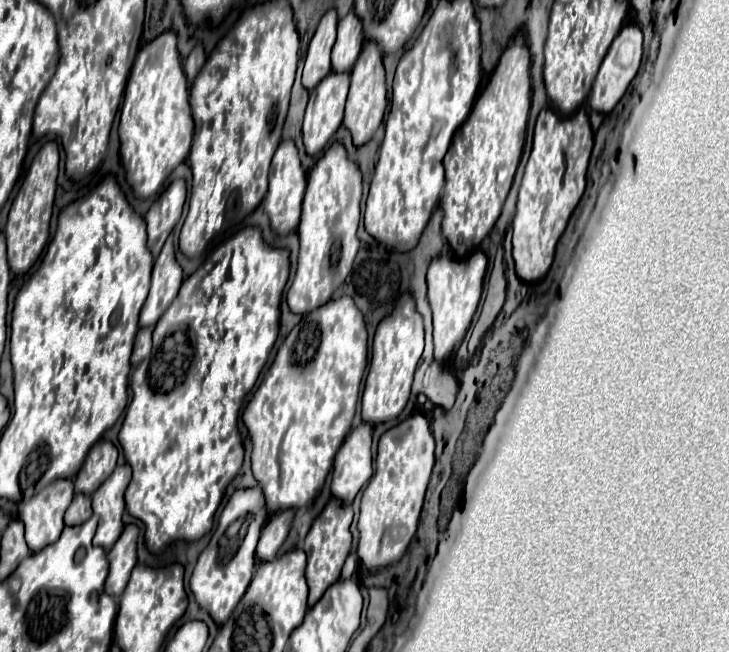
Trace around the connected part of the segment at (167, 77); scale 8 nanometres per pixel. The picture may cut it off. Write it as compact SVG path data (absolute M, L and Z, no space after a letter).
M170 30L138 52L120 110L120 156L134 196L158 196L172 170L188 158L194 130L188 96L190 90L176 50L176 34Z

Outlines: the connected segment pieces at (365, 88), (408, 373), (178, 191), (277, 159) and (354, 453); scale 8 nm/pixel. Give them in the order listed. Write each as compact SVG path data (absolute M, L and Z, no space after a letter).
M366 42L364 44L364 52L360 54L360 60L356 60L350 76L352 76L352 84L350 84L350 94L348 94L348 102L346 102L344 126L350 130L354 146L362 146L374 136L374 132L382 124L384 112L386 112L386 106L388 106L382 52L380 52L376 42Z
M404 294L404 300L396 304L394 314L386 316L376 330L374 344L372 344L372 360L370 372L366 378L364 394L362 394L362 418L370 424L382 424L394 420L404 410L410 398L410 386L414 378L414 370L424 350L424 328L422 316L416 312L414 298Z
M174 180L166 192L152 204L152 208L146 214L148 224L148 250L156 258L178 224L182 216L182 206L186 202L186 184L184 180Z
M282 140L274 158L272 158L272 168L270 168L270 188L268 194L262 202L264 212L270 218L270 226L276 234L280 236L288 236L290 232L294 232L300 224L300 212L302 212L302 198L304 198L304 190L306 190L306 172L302 170L300 158L298 158L298 150L294 146L292 140Z
M372 426L354 428L340 446L334 460L332 496L350 506L364 484L372 478Z

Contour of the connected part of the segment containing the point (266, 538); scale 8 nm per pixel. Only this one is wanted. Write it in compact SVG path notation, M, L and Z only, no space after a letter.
M278 512L276 516L268 520L268 524L262 530L258 548L256 548L256 558L260 562L270 562L278 556L278 550L288 536L292 518L294 518L294 512Z

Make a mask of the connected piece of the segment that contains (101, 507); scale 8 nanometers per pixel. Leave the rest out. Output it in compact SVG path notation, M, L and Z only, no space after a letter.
M128 464L118 466L112 476L92 494L92 508L100 520L94 536L94 546L104 548L106 552L116 544L124 530L124 492L130 484L130 478L132 468Z

